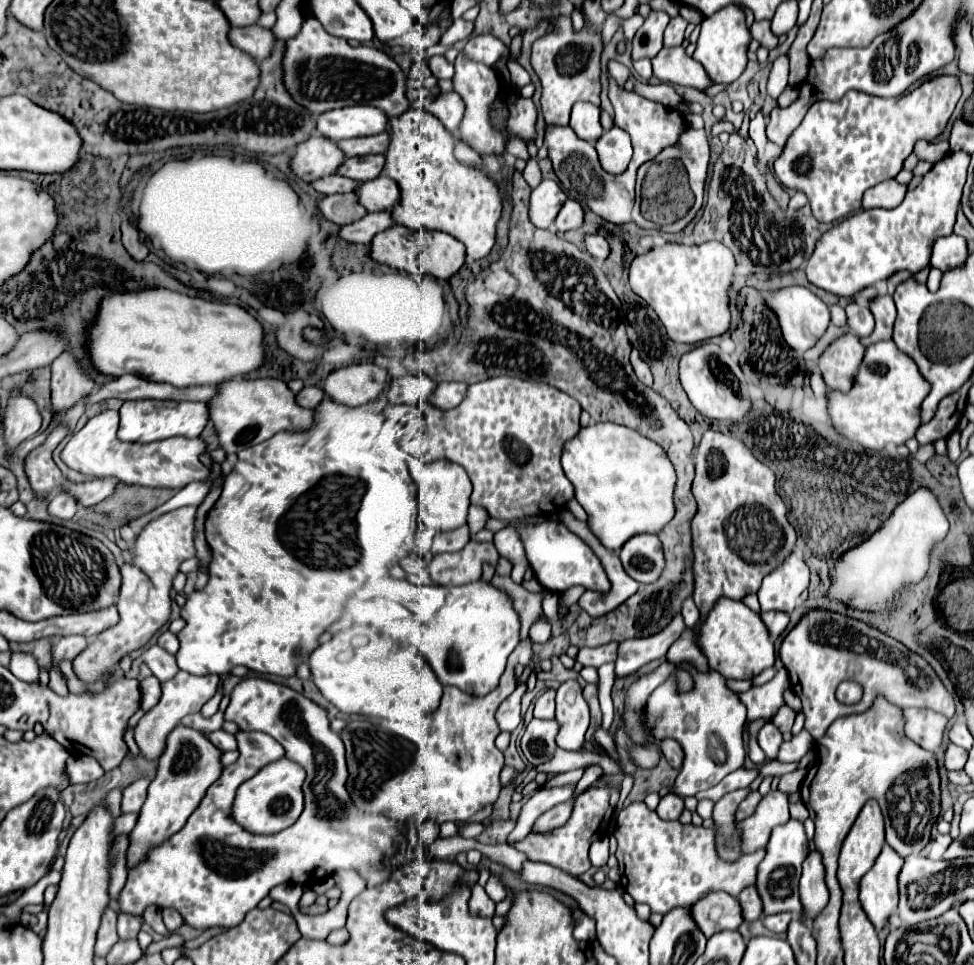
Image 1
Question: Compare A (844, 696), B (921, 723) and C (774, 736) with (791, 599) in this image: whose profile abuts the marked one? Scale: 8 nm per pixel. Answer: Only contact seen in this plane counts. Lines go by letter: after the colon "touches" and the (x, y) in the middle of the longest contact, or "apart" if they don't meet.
A: apart
B: apart
C: apart

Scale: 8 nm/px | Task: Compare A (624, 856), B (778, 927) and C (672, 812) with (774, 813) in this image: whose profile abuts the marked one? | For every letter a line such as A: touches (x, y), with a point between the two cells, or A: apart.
A: touches (753, 852)
B: apart
C: apart

